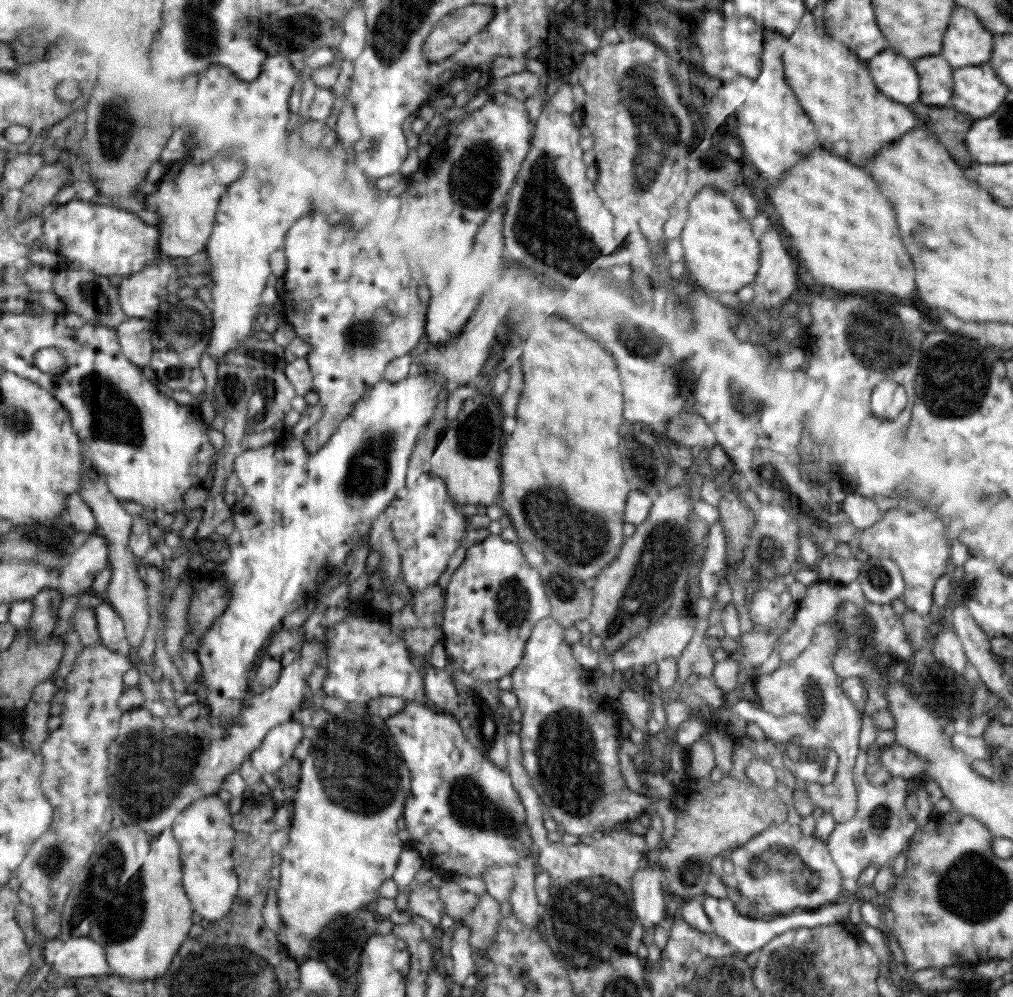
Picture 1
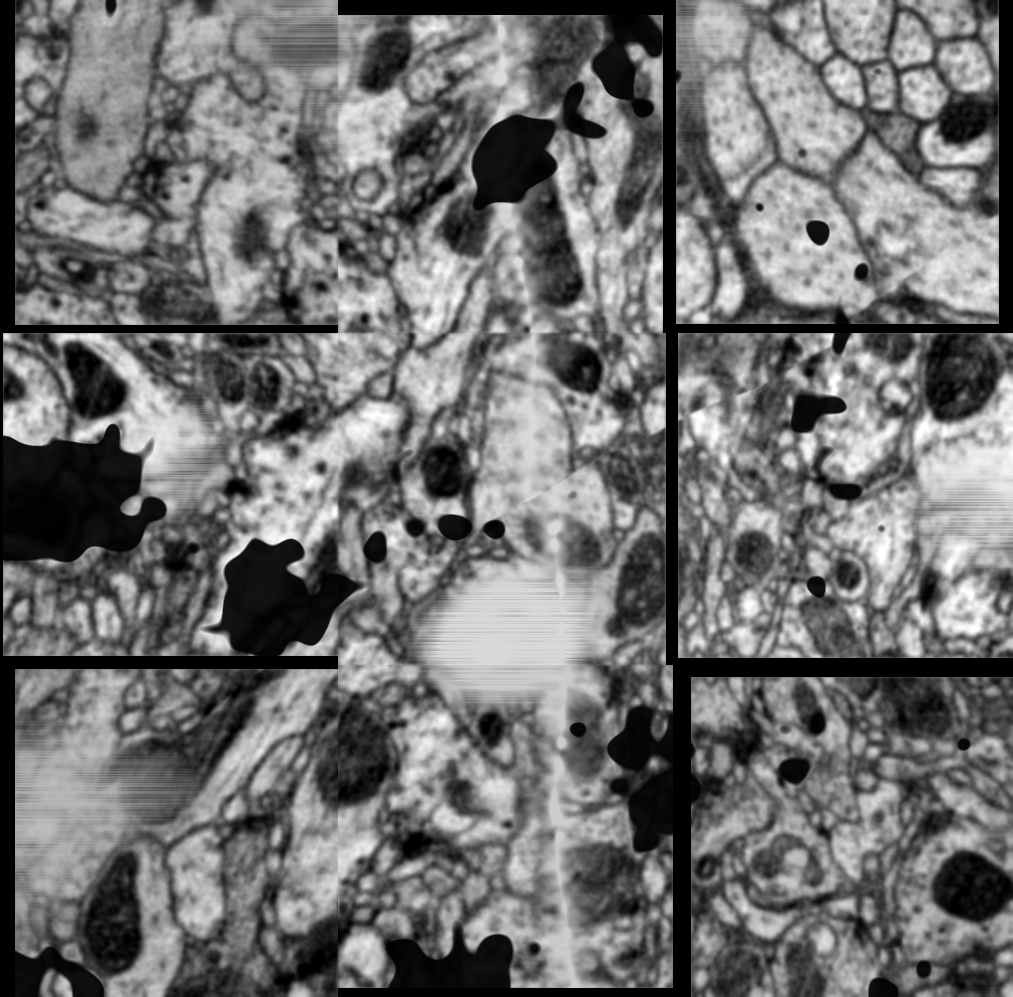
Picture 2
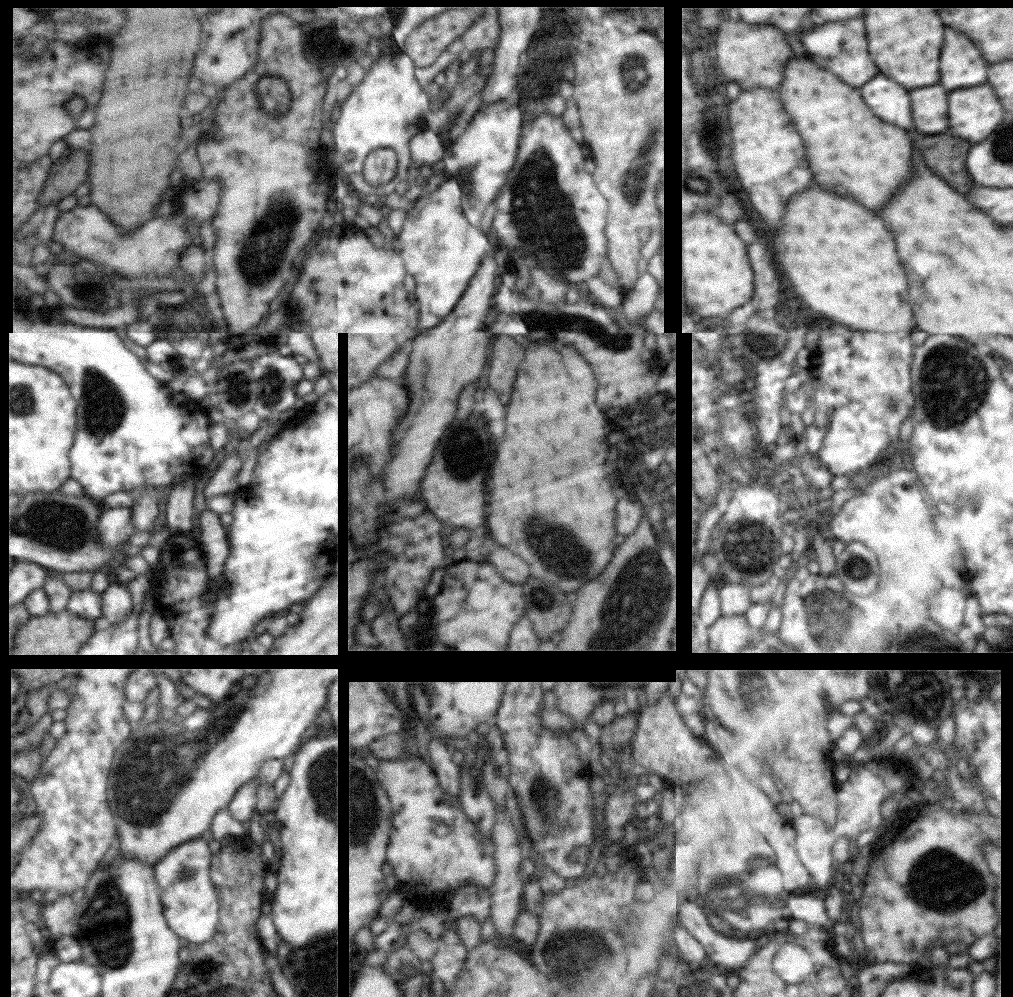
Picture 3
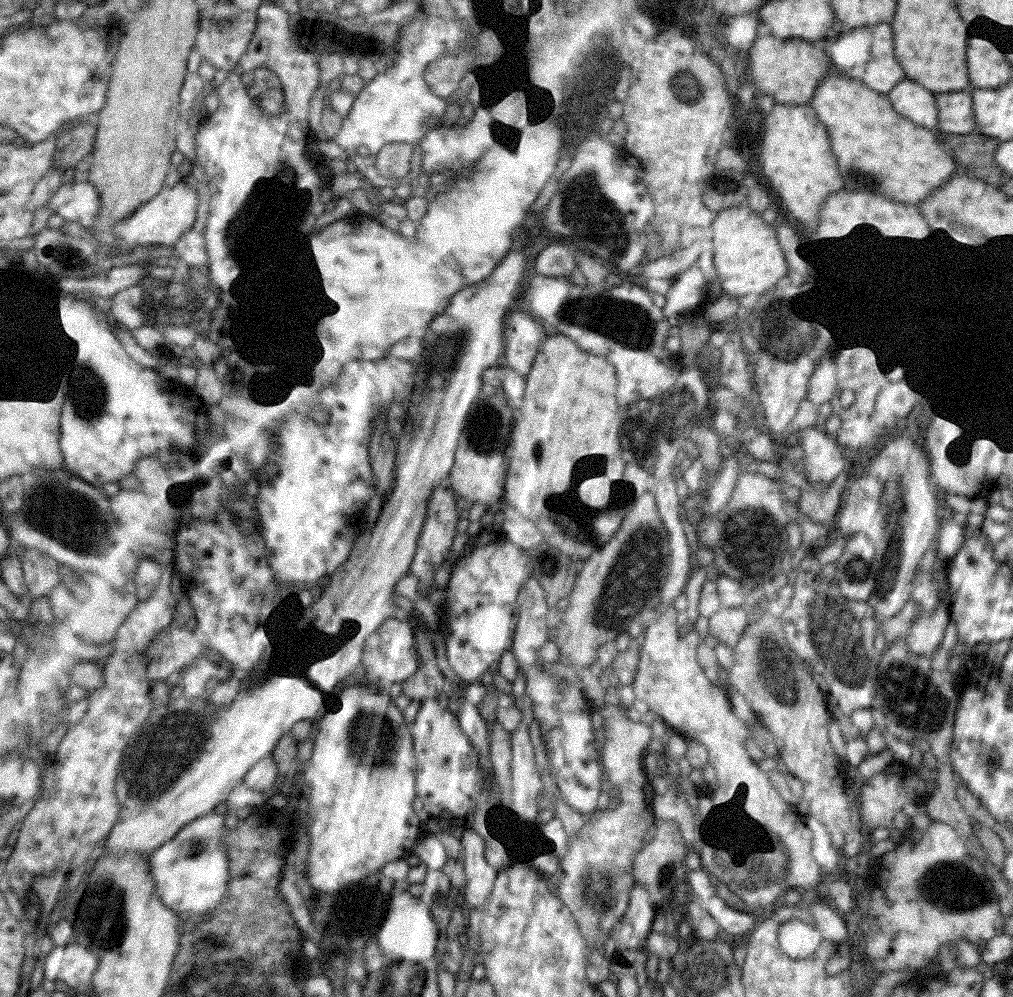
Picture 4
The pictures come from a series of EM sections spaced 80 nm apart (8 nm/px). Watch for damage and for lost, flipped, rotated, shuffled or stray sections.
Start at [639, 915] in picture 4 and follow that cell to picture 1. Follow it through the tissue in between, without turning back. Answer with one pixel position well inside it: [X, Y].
[649, 901]

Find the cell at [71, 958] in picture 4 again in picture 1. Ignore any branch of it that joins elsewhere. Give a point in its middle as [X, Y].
[74, 958]

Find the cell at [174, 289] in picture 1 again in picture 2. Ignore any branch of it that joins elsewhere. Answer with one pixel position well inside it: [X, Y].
[130, 277]

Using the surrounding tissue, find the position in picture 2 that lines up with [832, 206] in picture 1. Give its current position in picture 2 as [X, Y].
[789, 216]

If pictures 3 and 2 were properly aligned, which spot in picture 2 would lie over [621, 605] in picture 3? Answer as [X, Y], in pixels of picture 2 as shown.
[632, 593]

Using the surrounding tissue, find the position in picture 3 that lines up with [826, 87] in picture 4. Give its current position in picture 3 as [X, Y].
[798, 79]

